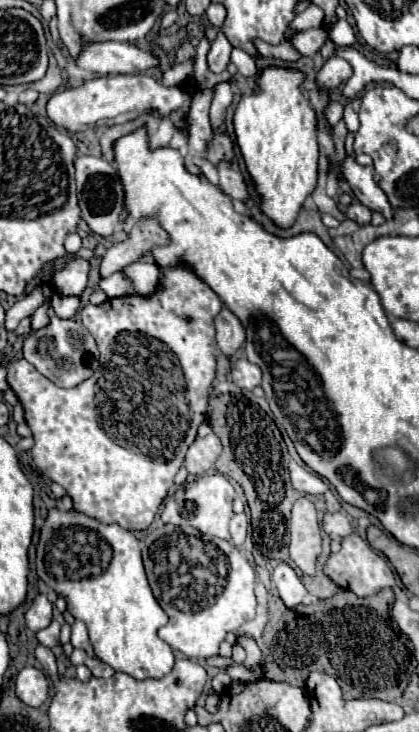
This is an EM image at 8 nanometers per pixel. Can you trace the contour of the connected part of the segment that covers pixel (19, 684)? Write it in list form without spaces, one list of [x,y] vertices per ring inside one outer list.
[[[26,666],[16,676],[16,696],[28,706],[40,706],[48,698],[48,682],[42,670]]]

